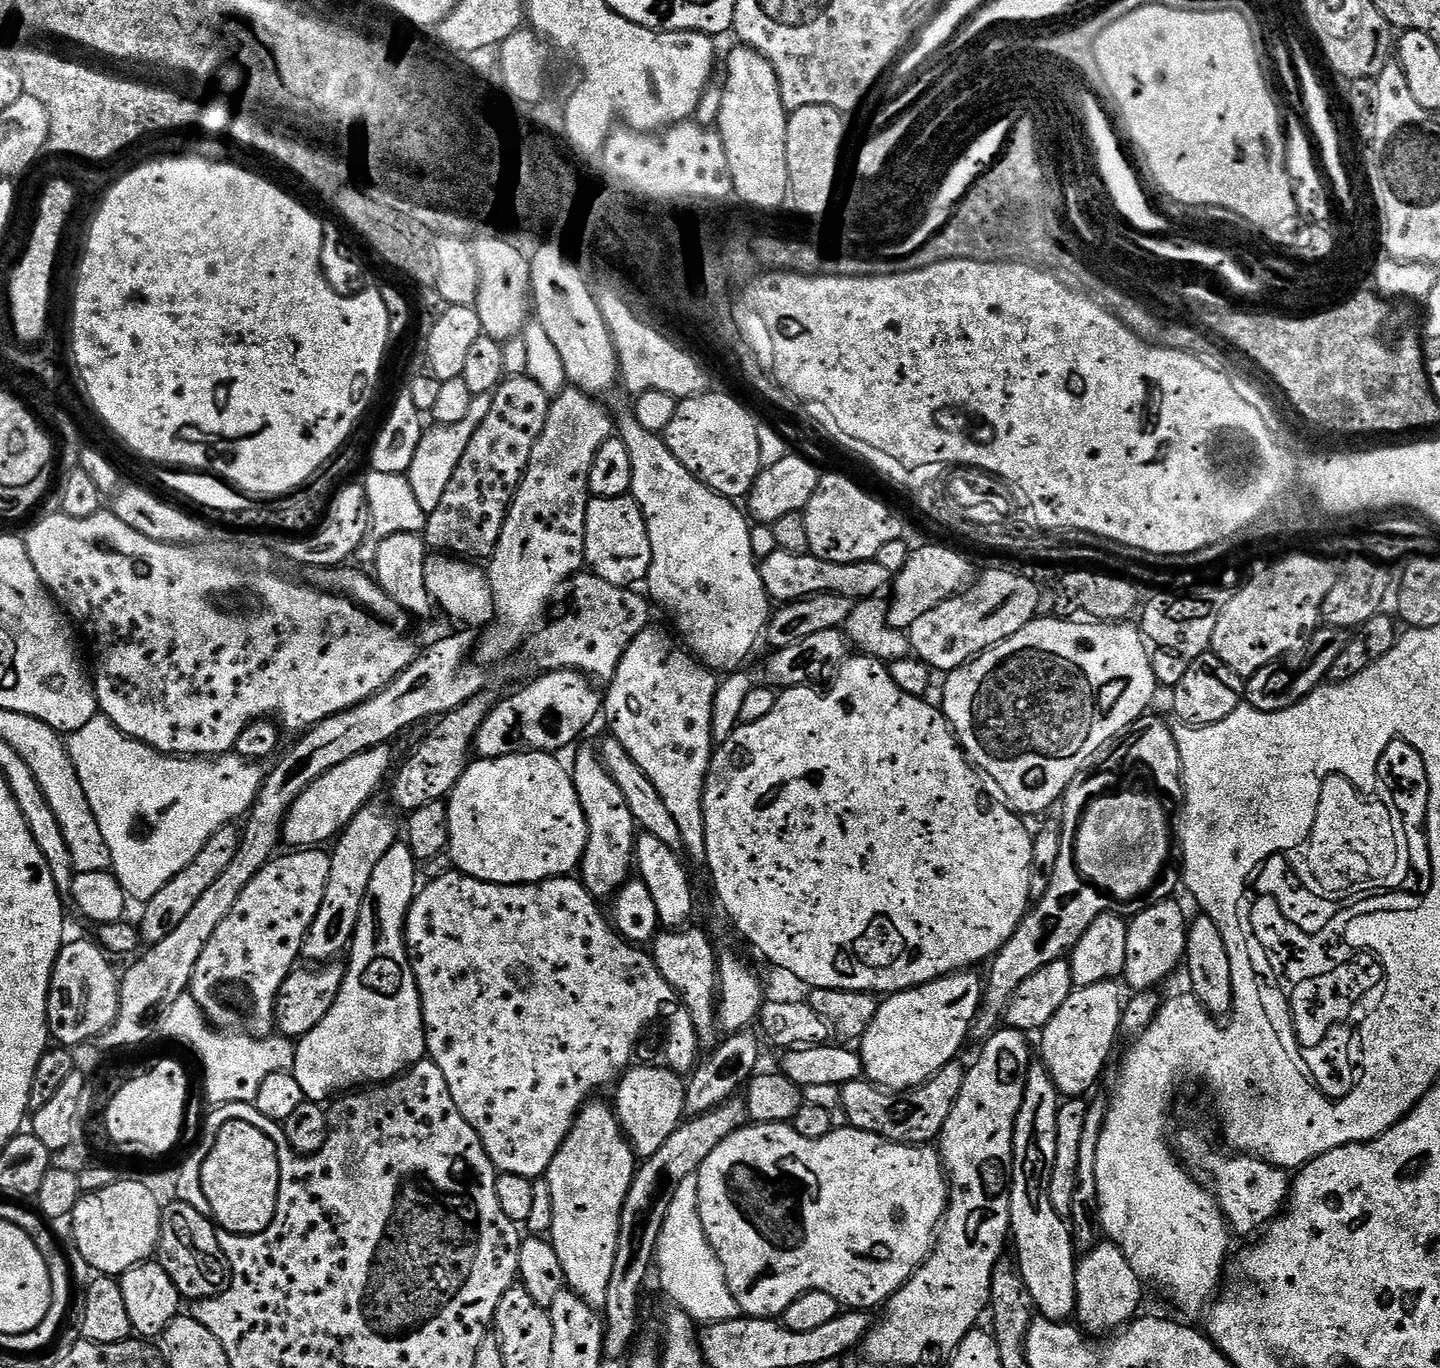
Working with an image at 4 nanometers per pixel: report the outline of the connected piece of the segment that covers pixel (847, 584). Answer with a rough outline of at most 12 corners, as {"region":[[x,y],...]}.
{"region":[[778,550],[759,565],[780,606],[825,594],[879,597],[894,579],[876,559],[826,562]]}

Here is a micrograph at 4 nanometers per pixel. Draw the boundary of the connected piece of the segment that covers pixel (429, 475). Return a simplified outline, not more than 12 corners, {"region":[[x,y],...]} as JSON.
{"region":[[493,392],[462,421],[423,431],[406,475],[426,516],[436,510]]}

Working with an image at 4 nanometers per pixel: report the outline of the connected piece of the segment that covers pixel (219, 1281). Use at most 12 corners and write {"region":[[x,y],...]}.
{"region":[[181,1200],[160,1213],[158,1263],[185,1301],[228,1289],[212,1220]]}

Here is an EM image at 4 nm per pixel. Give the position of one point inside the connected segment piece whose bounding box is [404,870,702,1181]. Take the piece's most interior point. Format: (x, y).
(531, 1000)

